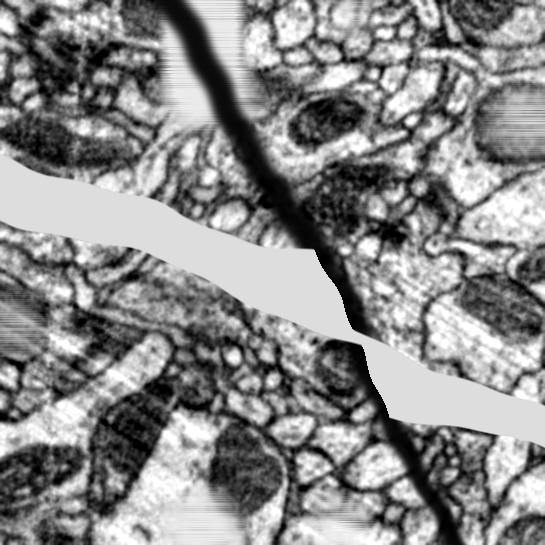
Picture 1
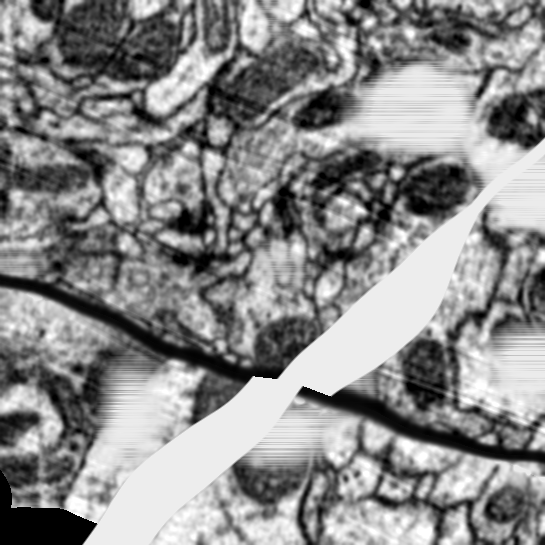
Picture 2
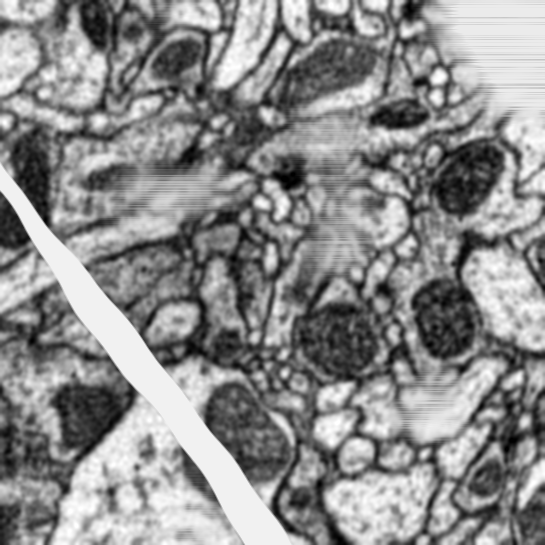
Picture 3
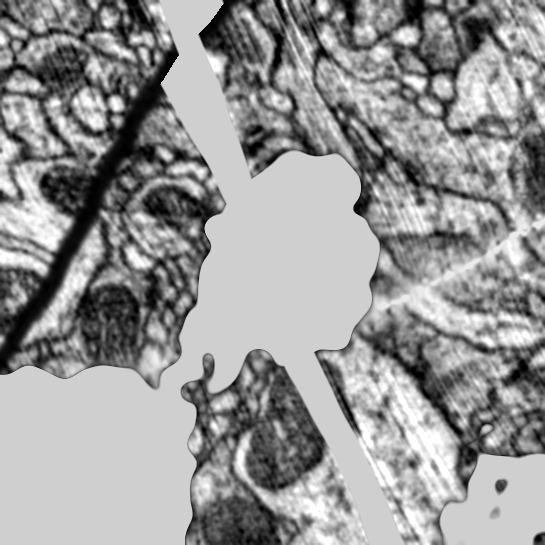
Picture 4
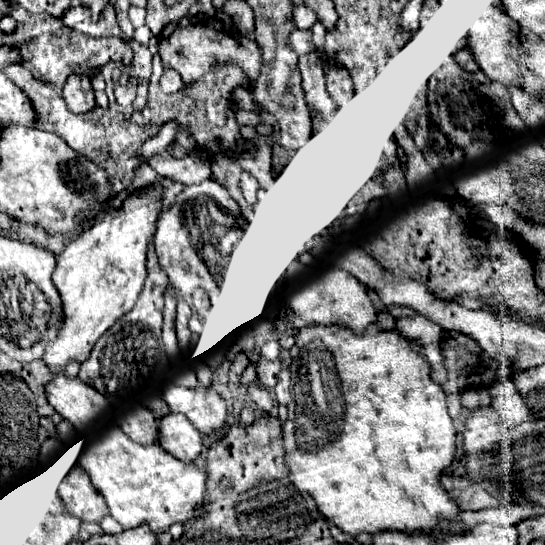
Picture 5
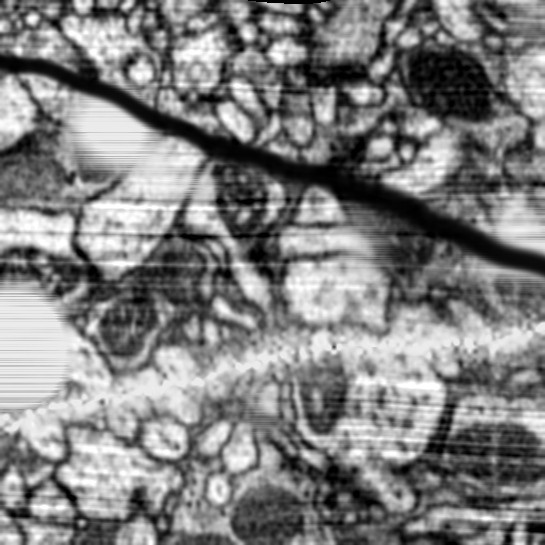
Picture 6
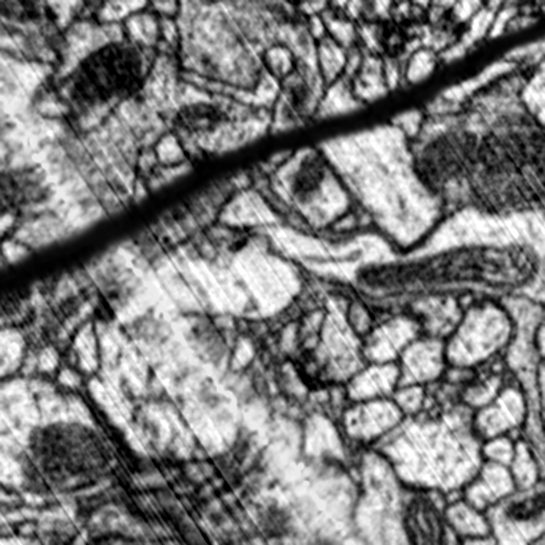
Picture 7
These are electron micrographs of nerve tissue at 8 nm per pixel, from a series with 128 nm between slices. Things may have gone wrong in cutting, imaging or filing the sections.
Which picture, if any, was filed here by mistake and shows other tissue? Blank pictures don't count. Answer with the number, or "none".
none

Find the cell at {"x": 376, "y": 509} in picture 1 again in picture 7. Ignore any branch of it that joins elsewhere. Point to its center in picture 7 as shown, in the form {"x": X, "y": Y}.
{"x": 411, "y": 399}

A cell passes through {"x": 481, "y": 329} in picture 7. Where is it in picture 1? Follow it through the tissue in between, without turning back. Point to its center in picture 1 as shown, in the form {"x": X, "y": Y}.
{"x": 381, "y": 463}

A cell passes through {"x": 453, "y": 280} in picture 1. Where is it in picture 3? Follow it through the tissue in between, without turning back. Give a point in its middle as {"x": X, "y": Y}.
{"x": 474, "y": 194}

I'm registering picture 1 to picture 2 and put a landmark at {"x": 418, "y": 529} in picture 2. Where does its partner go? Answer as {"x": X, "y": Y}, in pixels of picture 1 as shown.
{"x": 399, "y": 524}

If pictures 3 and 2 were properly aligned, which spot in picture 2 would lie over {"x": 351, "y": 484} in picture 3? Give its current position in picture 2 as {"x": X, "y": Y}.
{"x": 363, "y": 501}

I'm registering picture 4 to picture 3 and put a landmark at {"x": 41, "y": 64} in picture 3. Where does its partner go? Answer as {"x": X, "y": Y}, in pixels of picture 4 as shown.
{"x": 536, "y": 57}

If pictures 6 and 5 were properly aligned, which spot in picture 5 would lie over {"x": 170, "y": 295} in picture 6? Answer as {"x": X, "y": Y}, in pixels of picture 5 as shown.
{"x": 159, "y": 333}

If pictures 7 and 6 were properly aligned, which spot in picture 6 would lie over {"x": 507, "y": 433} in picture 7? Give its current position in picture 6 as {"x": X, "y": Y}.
{"x": 15, "y": 446}

